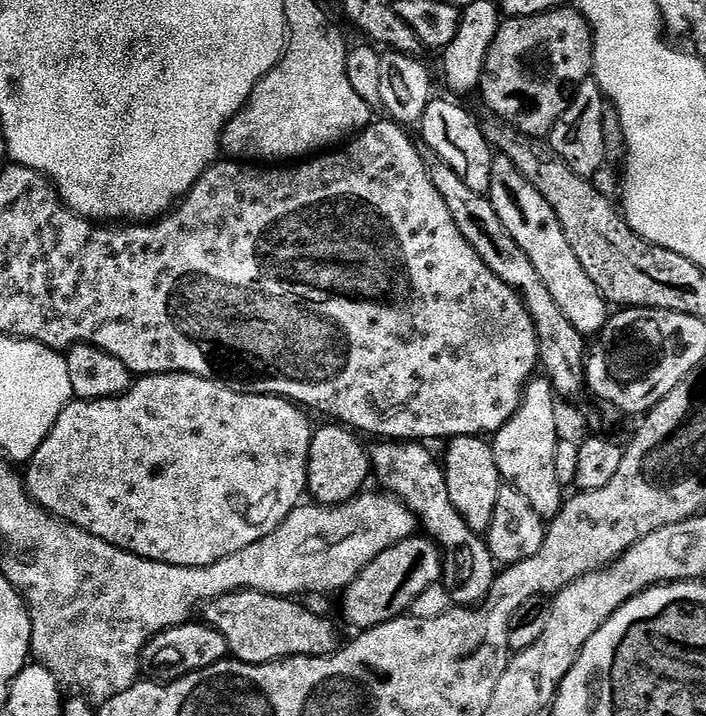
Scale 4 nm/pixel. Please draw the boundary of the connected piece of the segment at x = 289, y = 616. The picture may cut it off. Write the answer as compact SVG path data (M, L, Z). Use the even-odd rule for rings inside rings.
M241 588L203 605L202 620L226 638L229 653L243 664L272 664L291 656L333 656L340 651L342 639L339 630L326 617L303 608L300 603L296 598Z

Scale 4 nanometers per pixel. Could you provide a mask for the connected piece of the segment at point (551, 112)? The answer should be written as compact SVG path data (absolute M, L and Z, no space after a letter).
M572 6L537 16L505 19L490 46L478 89L479 95L484 95L487 111L514 122L522 134L547 137L566 114L580 83L593 75L593 39L587 18Z

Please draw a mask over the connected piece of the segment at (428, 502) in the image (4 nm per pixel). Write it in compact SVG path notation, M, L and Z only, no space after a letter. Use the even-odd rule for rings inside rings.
M376 442L371 445L372 470L375 479L380 479L385 489L391 495L397 496L407 504L410 511L416 515L419 527L431 539L440 545L444 554L444 575L442 583L450 594L453 605L476 606L483 602L490 594L490 586L494 586L498 565L496 559L490 554L485 537L481 533L470 530L466 522L462 520L462 514L454 508L454 502L450 502L450 490L446 490L446 478L439 459L432 457L431 447L420 442Z

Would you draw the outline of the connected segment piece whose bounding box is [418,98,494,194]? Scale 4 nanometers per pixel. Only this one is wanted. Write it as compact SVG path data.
M432 98L419 120L418 129L424 135L425 142L436 151L438 159L446 162L446 166L450 166L450 170L454 170L454 174L458 174L458 178L470 186L470 190L491 193L494 149L482 134L480 120L472 117L462 105L455 104L460 102L452 100Z

